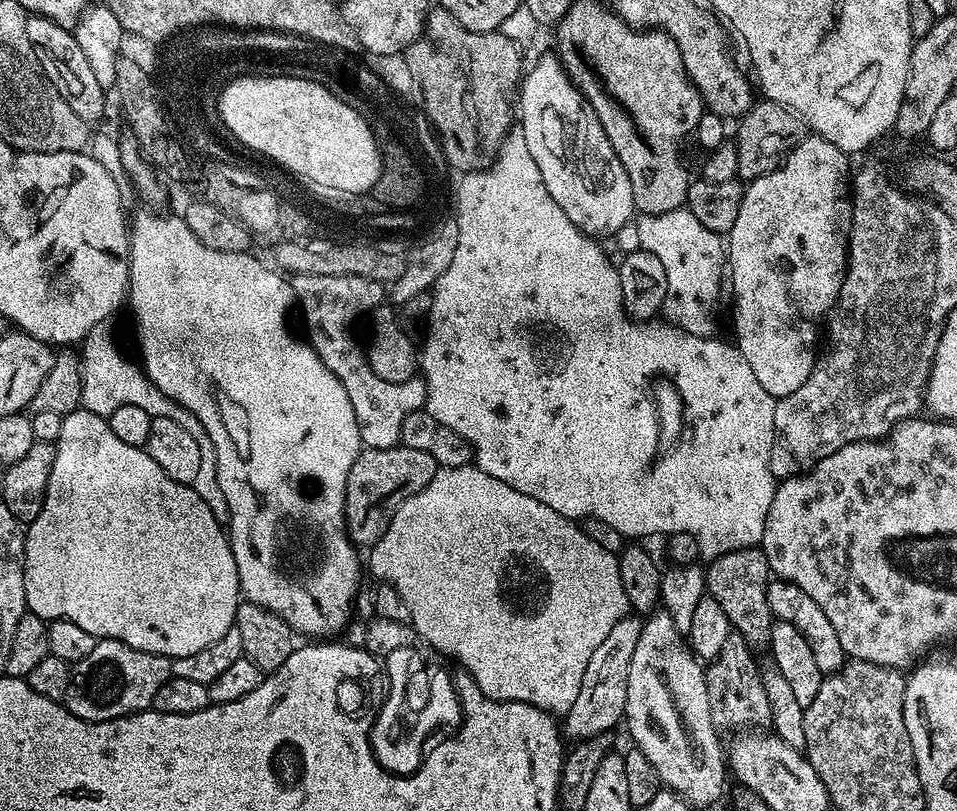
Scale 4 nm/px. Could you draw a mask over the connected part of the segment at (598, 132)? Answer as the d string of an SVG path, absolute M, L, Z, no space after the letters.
M556 54L542 57L529 72L527 69L518 103L518 126L524 132L526 150L530 150L530 158L534 158L538 166L550 198L562 206L566 218L570 218L580 232L593 238L612 238L618 230L622 230L622 226L629 224L636 212L630 178L626 178L626 170L614 146L610 146L610 138L606 138L606 130L602 130L598 114L594 114L588 101L568 77L568 71L560 64Z

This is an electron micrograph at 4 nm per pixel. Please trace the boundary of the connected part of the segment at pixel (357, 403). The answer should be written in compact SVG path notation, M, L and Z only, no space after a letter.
M296 274L291 277L292 290L298 312L304 315L308 327L307 343L322 358L326 370L342 382L354 406L354 427L364 448L386 450L400 444L402 418L406 414L421 411L428 403L428 391L423 379L413 378L406 382L386 382L370 370L365 349L352 333L352 323L369 310L381 307L386 300L385 285L370 278L357 276L331 276L330 274Z

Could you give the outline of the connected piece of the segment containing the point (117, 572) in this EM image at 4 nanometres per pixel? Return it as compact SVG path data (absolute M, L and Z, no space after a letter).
M83 406L63 417L61 433L54 445L53 469L50 471L41 513L27 525L24 537L27 611L46 622L69 620L101 640L121 640L126 646L169 658L198 654L198 650L206 650L206 646L218 642L218 638L222 638L222 634L229 632L236 623L236 611L242 603L242 593L238 582L238 566L234 566L232 544L228 540L225 525L216 517L214 510L210 510L210 506L198 498L192 485L174 482L174 478L170 478L170 474L166 474L166 470L162 470L162 466L150 458L147 450L122 442L114 435L114 430L110 430L105 417L87 412Z

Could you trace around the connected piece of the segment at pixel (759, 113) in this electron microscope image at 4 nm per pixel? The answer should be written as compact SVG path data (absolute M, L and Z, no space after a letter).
M763 98L757 99L752 107L739 117L737 124L740 125L734 128L734 143L738 150L736 175L744 182L757 180L779 168L790 153L804 141L806 135L806 125L801 116L797 116L791 108Z

